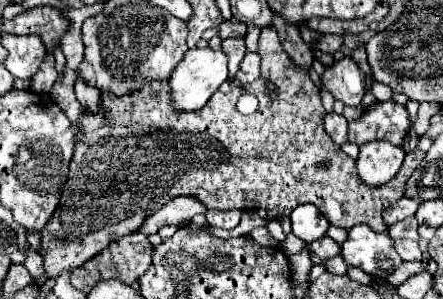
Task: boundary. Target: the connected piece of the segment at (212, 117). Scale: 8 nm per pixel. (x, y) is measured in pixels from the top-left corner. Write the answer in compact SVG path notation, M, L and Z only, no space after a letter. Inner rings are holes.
M264 27L258 39L260 51L260 69L262 75L258 81L244 87L246 93L258 97L260 107L254 115L240 115L236 101L242 95L242 87L232 81L224 81L220 89L212 95L210 103L196 113L172 113L168 101L168 83L144 85L140 93L132 97L110 97L104 95L106 115L84 113L80 117L82 137L74 147L74 157L70 161L68 181L62 191L60 205L42 229L42 255L46 277L58 277L64 269L72 271L74 267L86 263L98 255L108 243L134 233L148 213L154 213L174 197L186 195L196 197L206 209L266 209L268 219L278 215L288 217L290 211L304 203L314 203L332 225L354 227L360 223L370 225L378 233L388 233L388 227L382 223L382 211L402 199L406 179L424 159L420 149L412 149L404 157L400 173L382 187L366 185L356 171L356 161L350 159L326 133L324 115L326 109L320 101L320 89L312 83L308 71L296 69L282 49L276 29ZM272 81L278 87L278 97L270 99L264 95L264 83Z

